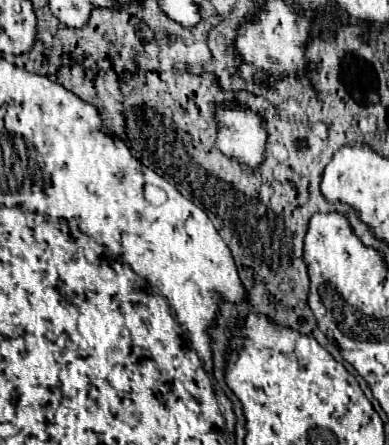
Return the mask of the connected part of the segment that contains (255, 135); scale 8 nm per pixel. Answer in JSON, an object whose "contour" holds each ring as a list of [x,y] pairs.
{"contour":[[[228,101],[220,107],[216,107],[214,111],[214,119],[216,119],[216,149],[222,151],[228,159],[234,159],[242,165],[246,165],[250,171],[258,169],[260,163],[264,161],[264,151],[266,151],[266,123],[264,117],[256,111],[250,111],[248,107],[236,103],[236,101]]]}

